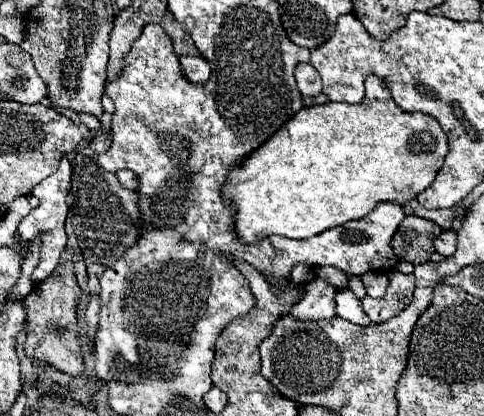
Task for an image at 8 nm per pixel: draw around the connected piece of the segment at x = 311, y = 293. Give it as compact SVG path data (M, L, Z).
M323 278L307 282L307 294L291 308L291 314L299 320L327 320L335 316L335 292L337 288Z

